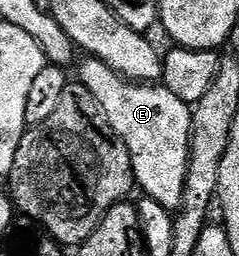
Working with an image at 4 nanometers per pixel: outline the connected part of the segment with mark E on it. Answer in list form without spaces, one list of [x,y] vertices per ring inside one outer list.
[[[85,57],[83,59],[85,60],[81,63],[79,82],[89,90],[91,97],[95,97],[103,117],[111,125],[117,138],[123,141],[123,145],[131,157],[136,186],[140,190],[142,187],[148,198],[159,201],[159,205],[163,205],[170,213],[176,212],[181,206],[181,194],[185,188],[185,178],[189,168],[189,138],[193,120],[190,104],[179,101],[179,97],[175,97],[175,93],[171,93],[163,85],[132,82],[122,78],[97,58]]]

